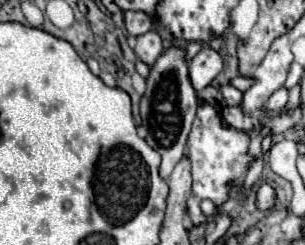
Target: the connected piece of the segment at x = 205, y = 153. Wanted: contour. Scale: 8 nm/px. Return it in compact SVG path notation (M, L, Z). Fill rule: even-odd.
M201 104L197 108L197 118L193 120L191 134L189 134L189 158L191 158L191 170L193 170L193 190L187 200L187 210L193 220L193 224L203 224L215 220L215 216L207 218L201 212L201 200L209 198L215 206L221 206L227 200L229 182L241 184L249 166L253 164L253 158L247 154L249 148L249 136L235 128L225 128L221 124L221 114L211 104Z

